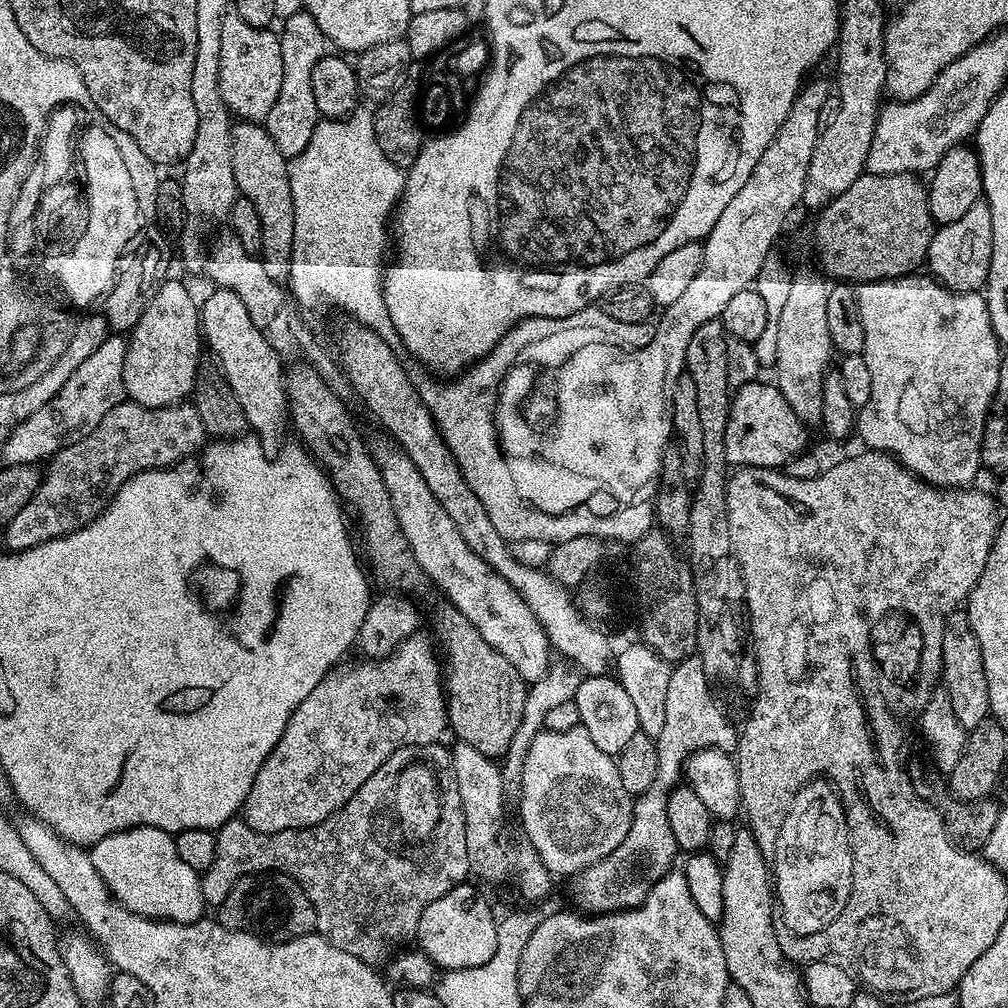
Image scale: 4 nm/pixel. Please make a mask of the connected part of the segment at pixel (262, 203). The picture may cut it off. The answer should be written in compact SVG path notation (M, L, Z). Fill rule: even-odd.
M240 120L232 125L232 165L234 182L239 195L250 198L262 226L262 246L258 253L266 266L266 274L278 282L289 279L290 262L294 250L294 198L290 194L288 177L289 157L274 146L263 123Z

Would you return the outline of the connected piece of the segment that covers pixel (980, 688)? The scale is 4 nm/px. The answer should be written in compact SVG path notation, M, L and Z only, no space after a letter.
M954 611L944 619L940 680L942 689L950 698L951 709L954 710L961 726L971 730L978 726L978 722L989 719L990 690L986 686L986 670L982 666L982 646L978 646L978 638L974 638L967 611Z

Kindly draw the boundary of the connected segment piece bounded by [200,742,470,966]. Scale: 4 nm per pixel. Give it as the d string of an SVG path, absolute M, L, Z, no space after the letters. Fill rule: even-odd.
M443 743L415 744L409 748L400 748L346 802L333 816L318 822L309 828L295 828L294 830L282 830L274 834L262 834L254 830L242 818L233 818L226 821L216 832L216 849L214 850L214 862L210 862L208 869L201 875L200 885L202 886L202 898L205 905L218 906L226 902L226 894L234 890L236 881L243 876L254 876L257 872L281 872L283 876L294 878L298 886L310 898L310 906L314 906L316 915L316 932L328 939L338 950L346 950L346 954L354 954L363 964L373 966L384 966L389 963L401 950L407 949L416 939L418 922L422 918L422 910L430 906L430 902L435 902L437 898L442 898L454 886L465 883L469 879L470 869L466 858L466 826L464 825L464 815L462 814L462 798L458 794L458 778L454 778L454 766L452 765L452 754L447 747L443 748Z

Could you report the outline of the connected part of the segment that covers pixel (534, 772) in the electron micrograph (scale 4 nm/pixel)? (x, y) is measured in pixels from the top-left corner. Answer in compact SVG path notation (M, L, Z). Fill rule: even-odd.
M572 728L565 732L543 730L534 738L526 755L518 807L524 832L528 835L525 836L527 843L532 845L553 877L571 878L618 850L630 830L632 806L628 792L622 790L622 778L618 778L615 759L598 750L598 746L590 742L590 734L586 734L584 728Z

